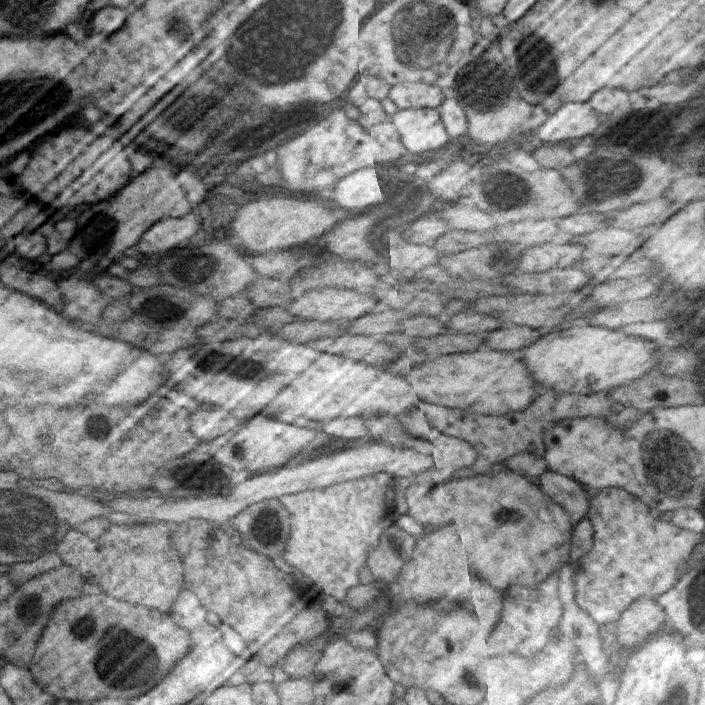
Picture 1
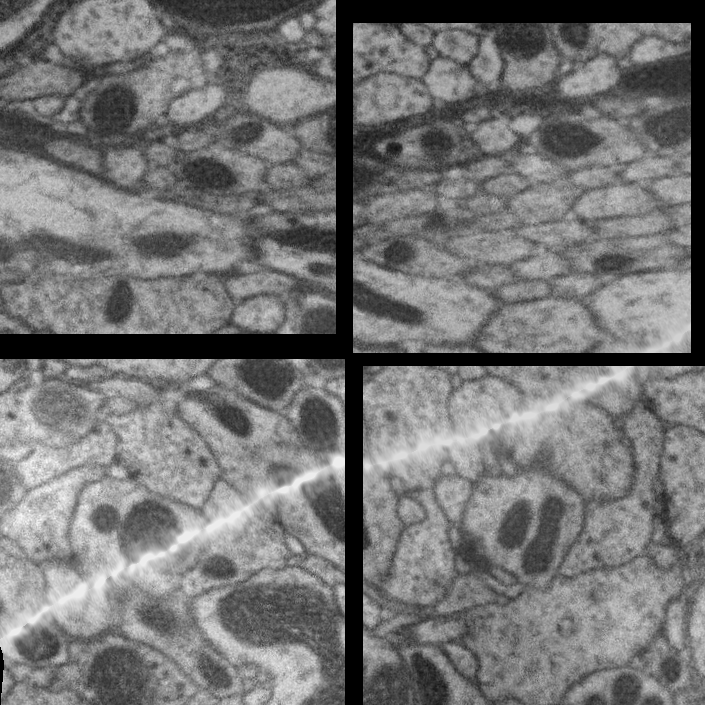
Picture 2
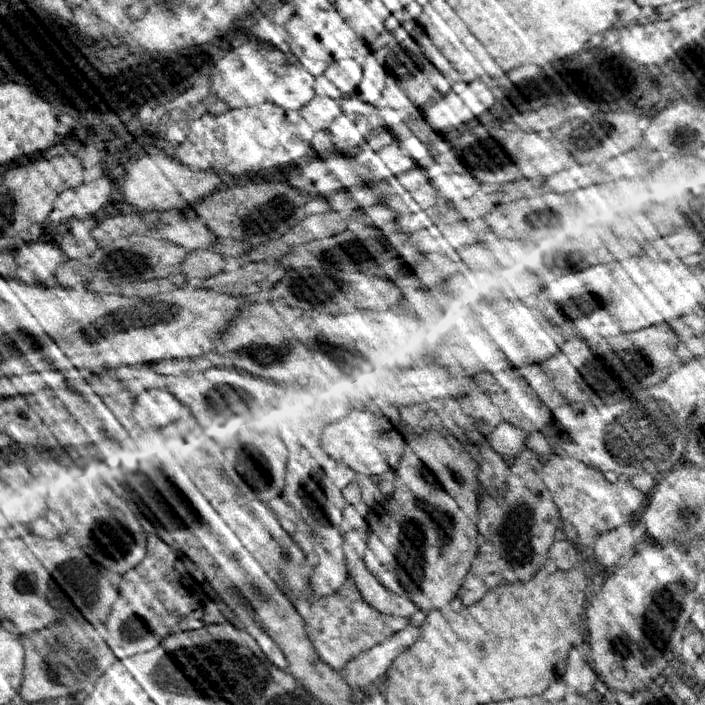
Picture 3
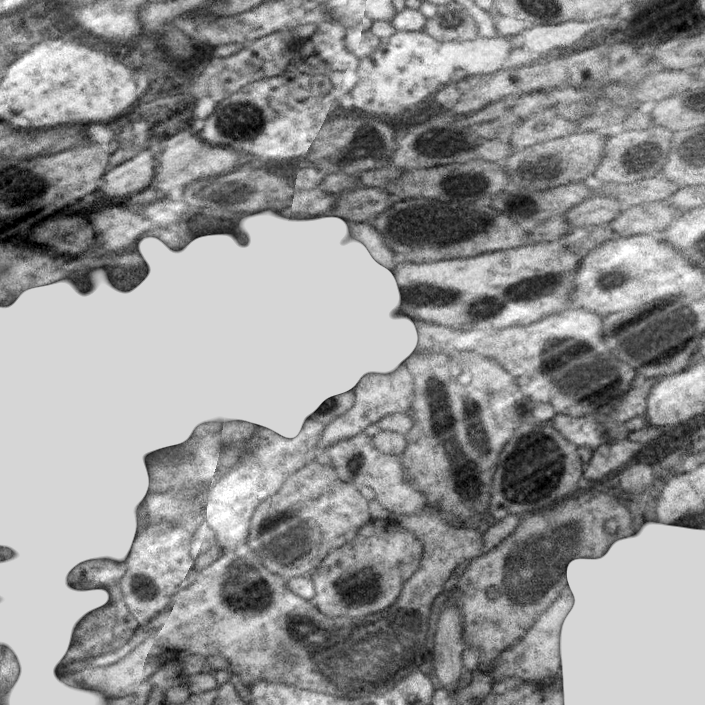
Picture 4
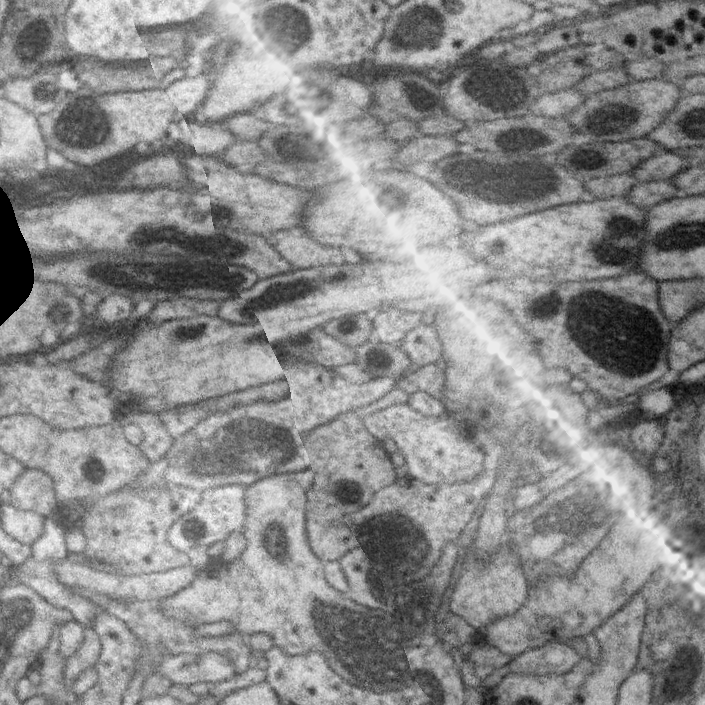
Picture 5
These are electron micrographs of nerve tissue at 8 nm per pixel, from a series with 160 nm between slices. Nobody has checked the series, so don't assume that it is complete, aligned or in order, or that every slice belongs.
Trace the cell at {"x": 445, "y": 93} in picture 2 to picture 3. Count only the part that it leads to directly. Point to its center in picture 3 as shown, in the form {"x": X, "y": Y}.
{"x": 321, "y": 112}

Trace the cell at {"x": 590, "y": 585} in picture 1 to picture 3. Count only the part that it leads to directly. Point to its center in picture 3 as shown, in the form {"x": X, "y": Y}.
{"x": 592, "y": 506}

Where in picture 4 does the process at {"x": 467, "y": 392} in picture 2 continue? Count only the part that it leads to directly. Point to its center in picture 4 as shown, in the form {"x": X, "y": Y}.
{"x": 387, "y": 389}

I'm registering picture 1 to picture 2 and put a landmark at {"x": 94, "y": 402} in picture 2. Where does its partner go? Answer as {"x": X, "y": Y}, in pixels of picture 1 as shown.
{"x": 55, "y": 511}

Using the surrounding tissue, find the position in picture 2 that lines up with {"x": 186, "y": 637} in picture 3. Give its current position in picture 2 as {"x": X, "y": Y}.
{"x": 265, "y": 576}

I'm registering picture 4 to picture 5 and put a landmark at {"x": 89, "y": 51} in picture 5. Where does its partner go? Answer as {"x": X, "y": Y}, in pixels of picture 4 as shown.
{"x": 9, "y": 115}

